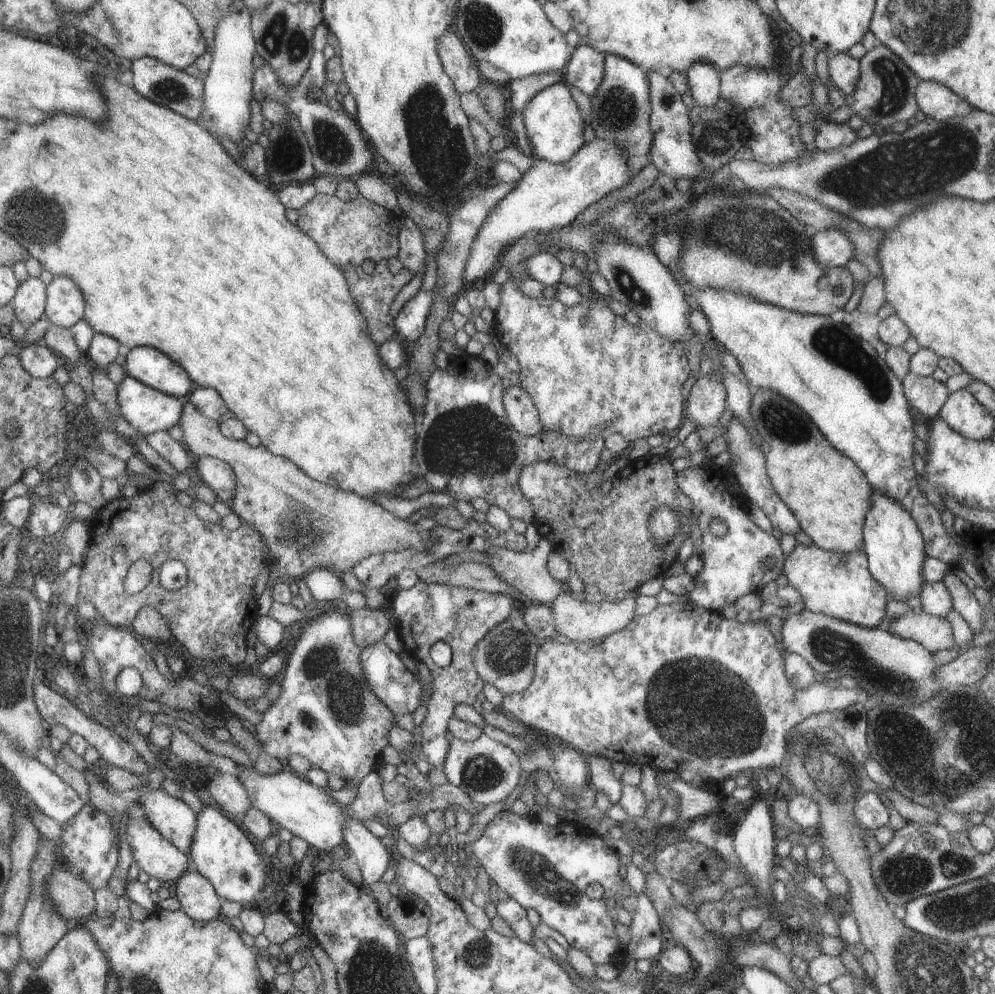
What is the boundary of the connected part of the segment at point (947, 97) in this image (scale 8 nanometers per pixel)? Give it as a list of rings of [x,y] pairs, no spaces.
[[[919,79],[914,90],[918,110],[937,122],[964,115],[972,109],[966,100],[959,98],[942,84]]]

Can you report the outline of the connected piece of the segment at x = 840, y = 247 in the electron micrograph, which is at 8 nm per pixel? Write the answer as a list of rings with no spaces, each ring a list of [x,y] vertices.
[[[833,227],[816,232],[813,236],[811,236],[809,244],[812,259],[820,267],[845,267],[846,262],[853,259],[851,241],[846,236],[837,232],[837,230]]]

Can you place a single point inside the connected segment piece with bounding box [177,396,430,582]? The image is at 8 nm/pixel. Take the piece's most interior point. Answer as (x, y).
(304, 524)

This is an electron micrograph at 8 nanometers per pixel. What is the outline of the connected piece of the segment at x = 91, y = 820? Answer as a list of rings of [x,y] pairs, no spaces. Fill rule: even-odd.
[[[90,804],[73,816],[63,828],[62,856],[69,864],[69,870],[77,874],[81,880],[87,882],[93,891],[108,886],[108,880],[117,864],[118,847],[115,846],[115,832],[113,832],[113,818],[105,812],[99,812]]]

